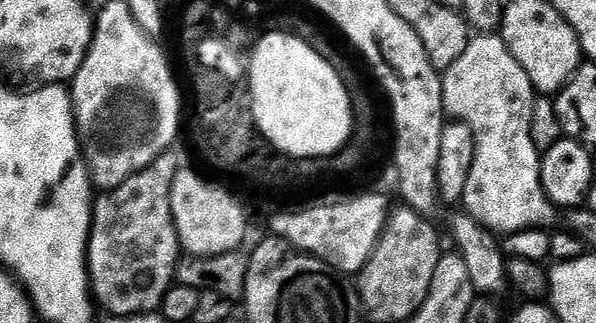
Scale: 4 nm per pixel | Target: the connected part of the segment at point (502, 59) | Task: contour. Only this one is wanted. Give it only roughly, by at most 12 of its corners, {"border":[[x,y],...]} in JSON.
{"border":[[499,35],[443,70],[474,131],[463,208],[497,235],[551,226],[538,96]]}

